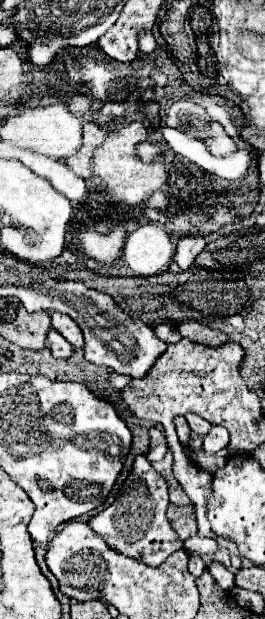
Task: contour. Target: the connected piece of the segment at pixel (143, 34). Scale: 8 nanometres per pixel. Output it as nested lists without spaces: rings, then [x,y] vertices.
[[[140,29],[140,33],[138,33],[138,45],[140,45],[142,53],[152,53],[154,51],[156,41],[154,41],[150,29]]]

